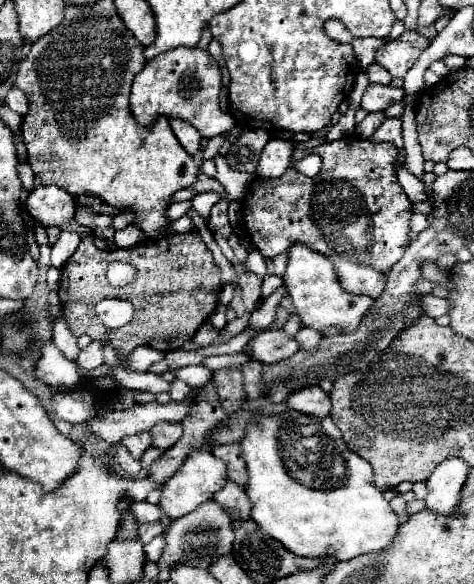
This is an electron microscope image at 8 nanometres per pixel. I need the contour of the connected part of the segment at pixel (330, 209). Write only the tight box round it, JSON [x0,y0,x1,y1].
[241,135,411,299]

